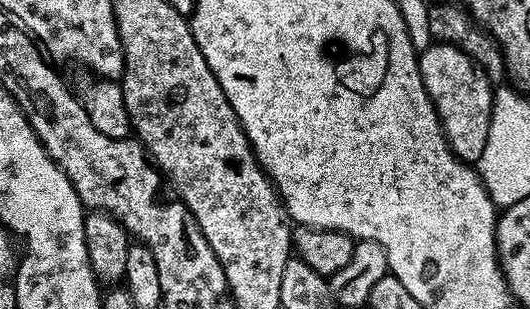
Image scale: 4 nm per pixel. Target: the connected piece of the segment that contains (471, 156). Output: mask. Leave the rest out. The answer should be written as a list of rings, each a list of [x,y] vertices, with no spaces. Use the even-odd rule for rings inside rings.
[[[433,42],[425,51],[419,52],[418,58],[426,93],[438,113],[450,149],[463,163],[479,164],[482,149],[486,149],[486,137],[490,133],[493,80],[471,55],[450,43]]]

